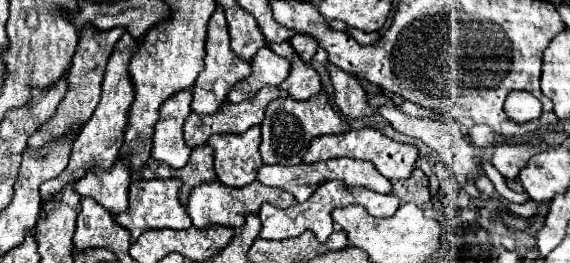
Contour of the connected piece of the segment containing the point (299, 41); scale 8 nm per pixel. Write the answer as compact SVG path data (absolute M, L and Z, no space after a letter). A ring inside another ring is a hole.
M294 35L294 37L290 39L290 43L292 43L294 51L300 55L300 59L304 59L306 63L310 63L310 59L314 57L314 53L316 53L316 49L318 49L316 39L312 39L312 37L308 37L308 35Z

